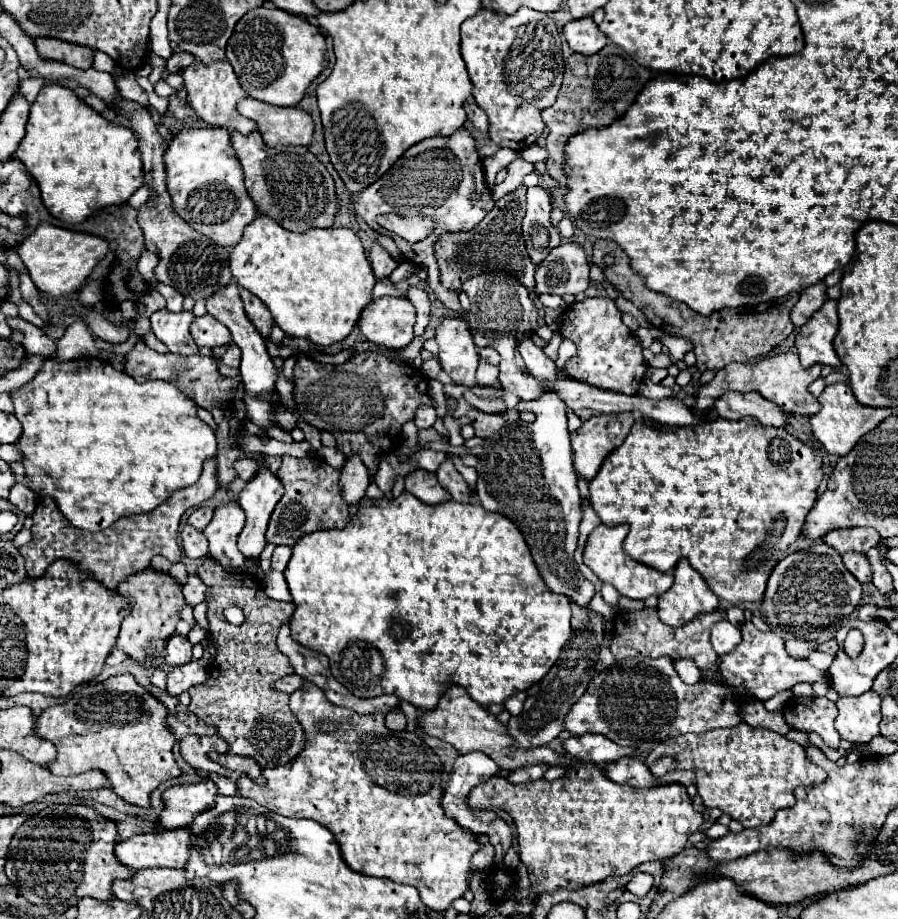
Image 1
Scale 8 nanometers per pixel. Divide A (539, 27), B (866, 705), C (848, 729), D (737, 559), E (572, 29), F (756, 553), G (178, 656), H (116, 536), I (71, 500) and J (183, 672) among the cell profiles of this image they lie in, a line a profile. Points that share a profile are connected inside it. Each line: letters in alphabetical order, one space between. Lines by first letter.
A
B C
D F
E
G
H
I
J

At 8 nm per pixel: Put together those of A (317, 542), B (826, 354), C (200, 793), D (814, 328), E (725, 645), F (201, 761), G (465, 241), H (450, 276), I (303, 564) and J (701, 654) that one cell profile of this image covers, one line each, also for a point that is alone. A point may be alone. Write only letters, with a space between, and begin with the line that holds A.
A I
B D
C
E
F
G H
J

